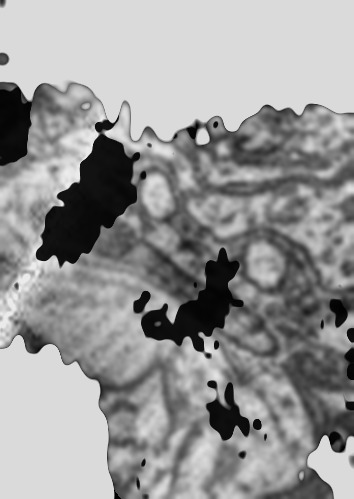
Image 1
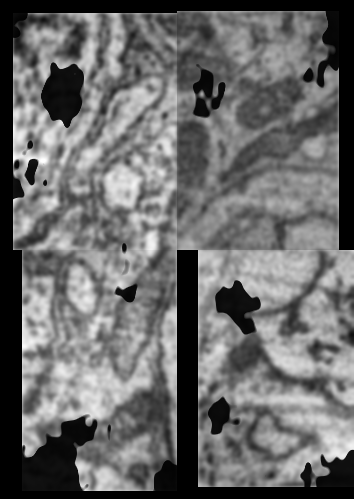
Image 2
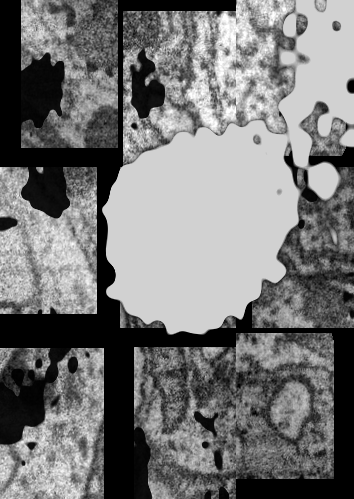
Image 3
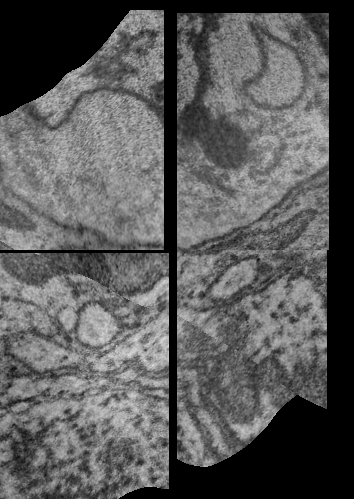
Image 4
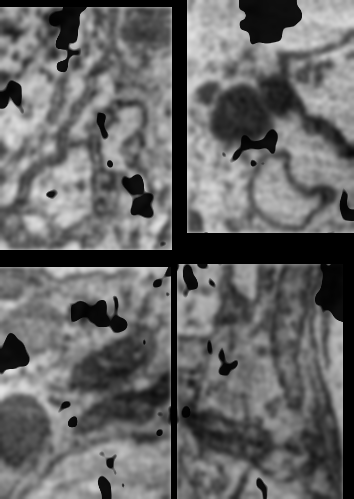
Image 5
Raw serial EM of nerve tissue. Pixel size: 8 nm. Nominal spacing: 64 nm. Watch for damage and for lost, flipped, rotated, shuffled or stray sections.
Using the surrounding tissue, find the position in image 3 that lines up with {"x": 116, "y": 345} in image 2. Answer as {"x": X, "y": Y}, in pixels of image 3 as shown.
{"x": 182, "y": 387}

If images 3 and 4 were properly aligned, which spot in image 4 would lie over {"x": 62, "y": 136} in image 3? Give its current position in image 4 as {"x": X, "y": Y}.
{"x": 24, "y": 231}

